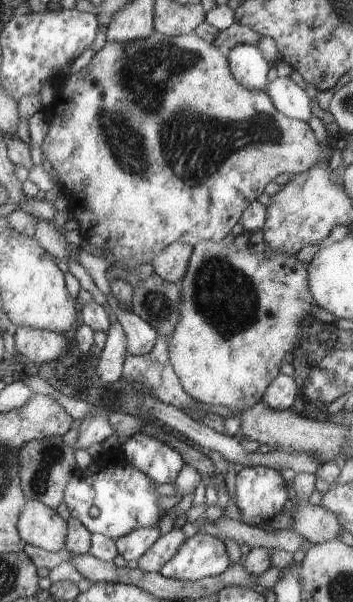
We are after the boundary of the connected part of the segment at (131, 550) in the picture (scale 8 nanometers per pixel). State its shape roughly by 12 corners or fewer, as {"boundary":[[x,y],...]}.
{"boundary":[[158,524],[115,539],[126,561],[139,557],[160,537]]}

